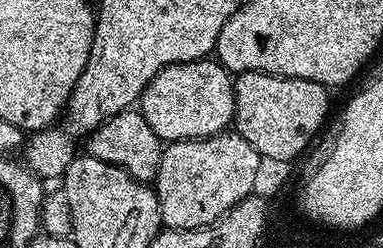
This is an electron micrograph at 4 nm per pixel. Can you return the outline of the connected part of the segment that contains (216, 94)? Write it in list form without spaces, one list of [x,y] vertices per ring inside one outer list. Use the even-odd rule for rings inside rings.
[[[217,59],[176,63],[164,67],[148,83],[140,98],[140,111],[163,141],[191,141],[229,130],[234,119],[234,83],[230,70]]]

